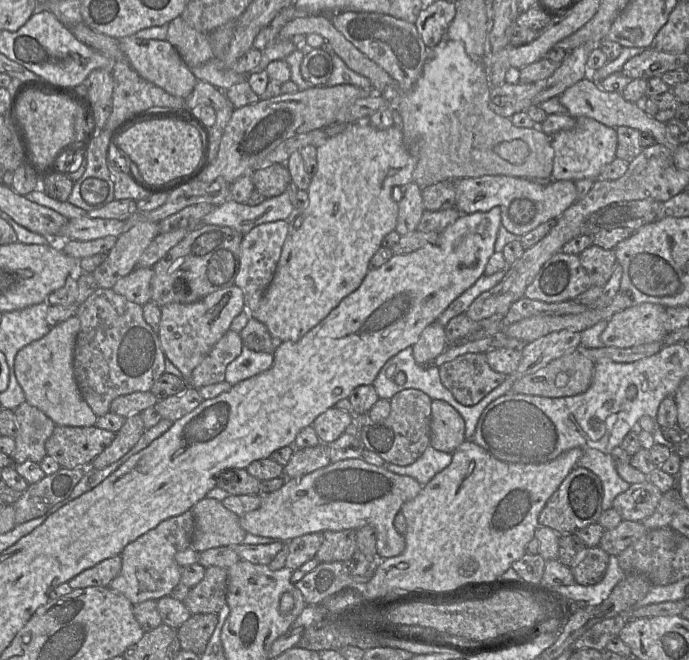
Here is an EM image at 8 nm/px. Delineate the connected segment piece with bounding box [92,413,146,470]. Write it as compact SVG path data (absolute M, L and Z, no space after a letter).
M140 413L127 416L113 442L92 461L94 469L104 469L121 459L135 446L145 430Z

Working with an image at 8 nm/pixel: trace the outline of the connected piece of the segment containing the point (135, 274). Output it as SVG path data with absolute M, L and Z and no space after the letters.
M137 266L128 275L120 278L112 289L127 300L143 306L151 301L152 277L153 268Z

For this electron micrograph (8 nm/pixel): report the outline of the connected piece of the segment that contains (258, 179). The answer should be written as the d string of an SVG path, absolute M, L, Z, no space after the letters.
M282 163L261 166L250 174L255 189L266 198L281 195L287 191L291 182L289 171L286 165Z

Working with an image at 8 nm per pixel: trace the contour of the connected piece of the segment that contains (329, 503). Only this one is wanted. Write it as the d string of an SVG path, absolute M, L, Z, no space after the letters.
M344 459L330 463L299 478L286 479L277 491L262 494L262 503L256 510L240 517L240 524L247 532L288 542L293 538L314 532L341 531L371 525L377 532L377 559L386 559L400 555L406 547L405 537L394 526L394 518L402 505L414 499L423 486L414 478L399 475L389 470L365 462L363 459Z

